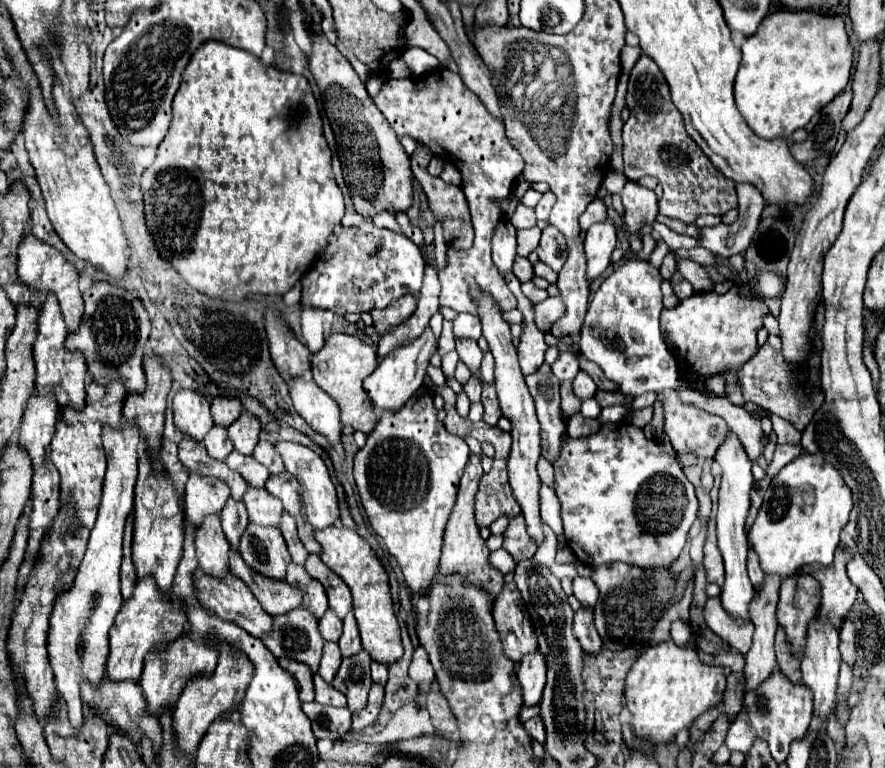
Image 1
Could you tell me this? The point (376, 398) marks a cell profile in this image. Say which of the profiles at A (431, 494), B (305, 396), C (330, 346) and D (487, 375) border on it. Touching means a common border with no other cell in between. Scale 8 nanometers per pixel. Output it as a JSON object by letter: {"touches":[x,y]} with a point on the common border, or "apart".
{"A":{"touches":[404,403]},"B":"apart","C":{"touches":[367,394]},"D":"apart"}

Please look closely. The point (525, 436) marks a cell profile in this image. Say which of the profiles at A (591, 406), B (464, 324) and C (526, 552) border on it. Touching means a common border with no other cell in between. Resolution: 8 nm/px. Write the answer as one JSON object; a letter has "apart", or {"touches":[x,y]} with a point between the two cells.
{"A":"apart","B":{"touches":[481,324]},"C":{"touches":[527,532]}}

